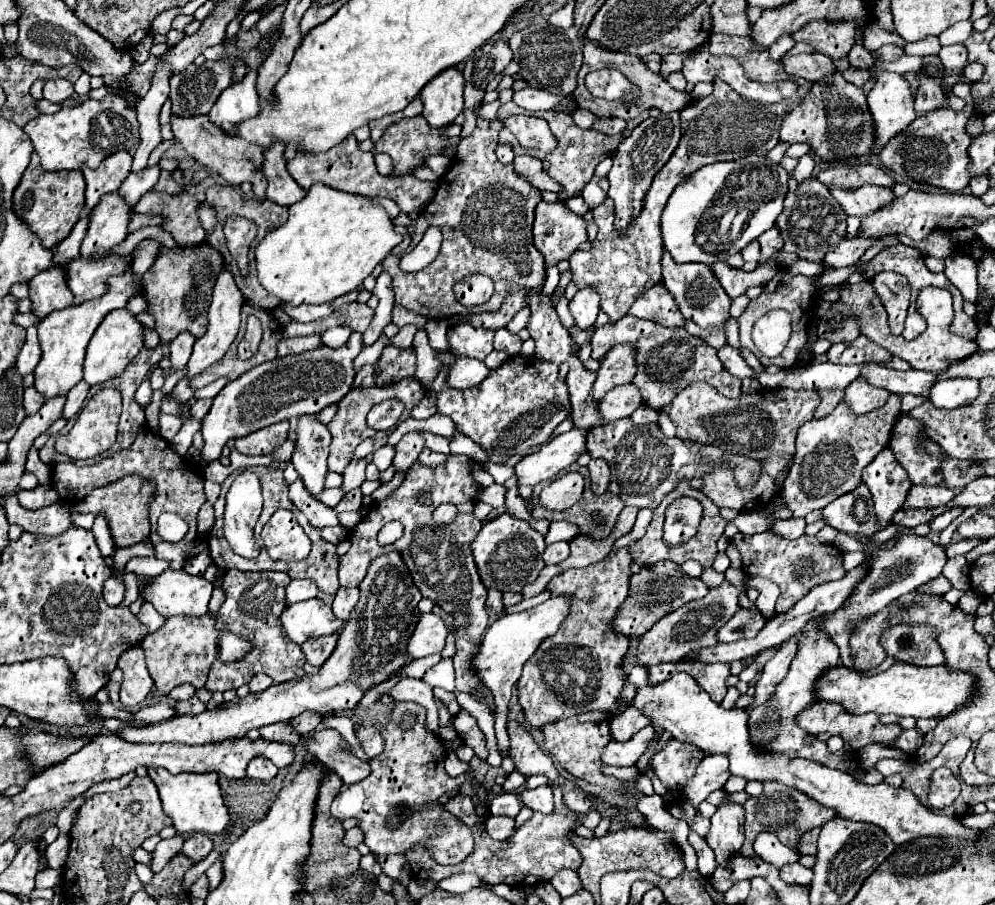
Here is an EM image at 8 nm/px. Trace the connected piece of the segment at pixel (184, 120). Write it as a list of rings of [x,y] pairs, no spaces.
[[[172,115],[172,131],[174,137],[182,143],[182,147],[188,151],[190,157],[194,157],[200,165],[206,165],[214,171],[218,171],[230,185],[240,185],[244,181],[252,183],[252,191],[258,199],[264,199],[264,191],[267,188],[267,180],[264,177],[262,163],[264,155],[262,149],[246,149],[238,137],[226,135],[218,125],[208,121],[208,115],[196,115],[196,117],[174,117]]]

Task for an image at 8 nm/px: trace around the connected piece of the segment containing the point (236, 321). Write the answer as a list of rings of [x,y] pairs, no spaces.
[[[222,267],[222,271],[216,277],[216,283],[214,283],[214,295],[212,295],[212,303],[210,303],[210,309],[208,309],[208,321],[210,321],[208,323],[208,331],[206,331],[204,337],[200,337],[194,343],[194,351],[192,351],[192,357],[190,357],[188,367],[186,367],[188,373],[178,381],[178,385],[170,393],[170,397],[176,403],[186,403],[188,399],[192,399],[194,397],[194,389],[190,387],[192,377],[200,375],[204,369],[208,369],[210,365],[218,363],[226,355],[226,351],[230,349],[230,345],[236,339],[236,333],[240,329],[240,307],[242,307],[242,303],[244,303],[244,297],[240,293],[240,289],[236,287],[232,273],[226,267]]]

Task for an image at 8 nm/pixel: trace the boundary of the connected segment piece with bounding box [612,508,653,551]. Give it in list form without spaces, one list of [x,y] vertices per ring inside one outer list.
[[[646,508],[640,509],[632,531],[617,539],[612,547],[612,551],[616,551],[621,547],[628,547],[628,545],[632,545],[632,543],[635,543],[638,539],[641,539],[646,532],[652,516],[652,510]]]

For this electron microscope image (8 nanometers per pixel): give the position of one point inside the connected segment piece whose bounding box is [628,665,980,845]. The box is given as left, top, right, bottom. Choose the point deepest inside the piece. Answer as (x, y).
(679, 705)

